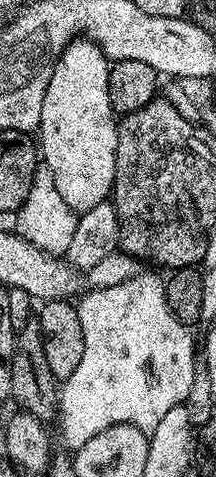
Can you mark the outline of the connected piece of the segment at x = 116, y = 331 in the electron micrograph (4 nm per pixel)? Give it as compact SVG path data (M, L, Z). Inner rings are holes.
M140 272L132 280L112 284L103 290L91 290L77 299L78 315L84 328L84 357L76 372L60 386L58 414L62 418L62 438L71 451L80 449L96 432L116 424L138 426L151 431L171 408L183 405L194 375L196 338L168 308L166 287L154 274Z

